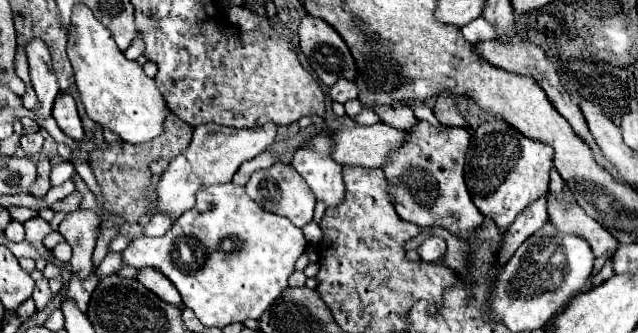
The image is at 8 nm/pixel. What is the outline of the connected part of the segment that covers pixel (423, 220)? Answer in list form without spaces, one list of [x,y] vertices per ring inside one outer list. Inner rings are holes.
[[[427,120],[417,122],[417,126],[413,130],[407,130],[409,134],[409,142],[405,142],[389,160],[387,166],[383,166],[383,172],[387,176],[389,182],[389,194],[391,194],[391,202],[397,210],[397,214],[403,220],[409,220],[417,226],[439,226],[449,230],[451,234],[455,234],[457,238],[469,238],[473,232],[477,232],[475,228],[483,224],[481,212],[477,212],[477,206],[471,202],[471,196],[465,188],[465,180],[463,180],[463,160],[465,160],[465,152],[469,146],[469,132],[465,128],[447,128],[447,130],[437,130],[435,126],[431,126]]]

